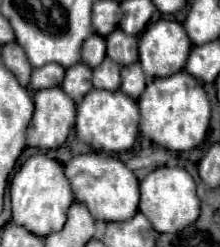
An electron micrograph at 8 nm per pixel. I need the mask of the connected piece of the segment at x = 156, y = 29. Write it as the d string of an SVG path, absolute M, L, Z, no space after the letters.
M177 21L151 23L139 41L139 61L147 77L165 77L183 69L191 51L185 27Z

